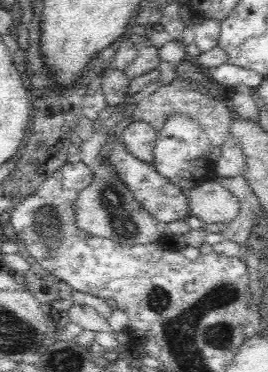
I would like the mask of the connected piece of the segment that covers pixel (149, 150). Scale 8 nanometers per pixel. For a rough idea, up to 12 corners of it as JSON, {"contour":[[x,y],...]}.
{"contour":[[133,121],[119,136],[126,151],[153,165],[159,133]]}

